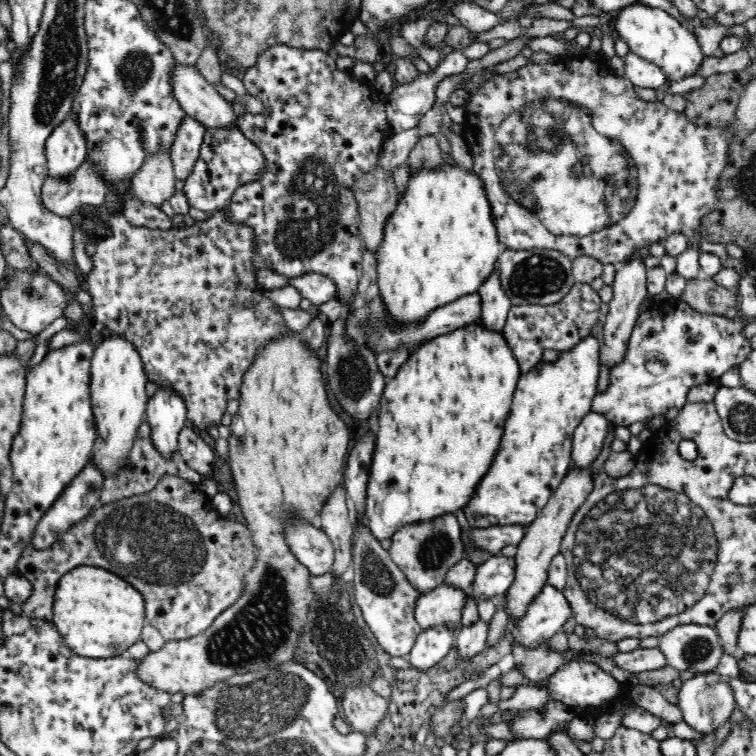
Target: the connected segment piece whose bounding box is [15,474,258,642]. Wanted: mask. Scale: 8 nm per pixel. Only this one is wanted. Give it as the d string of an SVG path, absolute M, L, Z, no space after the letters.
M163 474L150 492L94 505L81 521L62 531L49 547L34 548L32 538L34 532L15 562L15 572L33 587L30 596L19 604L22 614L51 622L58 579L77 566L96 566L126 578L143 596L144 622L158 630L165 642L192 638L208 630L224 610L240 600L246 588L246 576L258 562L258 551L248 526L225 519L199 484L169 474Z

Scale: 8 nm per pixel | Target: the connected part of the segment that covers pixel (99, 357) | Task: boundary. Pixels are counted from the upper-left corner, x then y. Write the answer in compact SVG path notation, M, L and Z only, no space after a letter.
M106 331L96 343L90 367L90 399L96 419L98 438L94 442L92 460L102 469L102 474L118 469L118 462L126 458L134 433L145 416L145 406L149 401L144 388L148 377L142 357L134 343L122 334Z

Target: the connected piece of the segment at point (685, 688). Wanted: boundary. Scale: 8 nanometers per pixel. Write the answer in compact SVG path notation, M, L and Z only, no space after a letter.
M708 673L697 675L682 684L676 706L684 722L700 734L710 734L731 716L736 705L727 678Z

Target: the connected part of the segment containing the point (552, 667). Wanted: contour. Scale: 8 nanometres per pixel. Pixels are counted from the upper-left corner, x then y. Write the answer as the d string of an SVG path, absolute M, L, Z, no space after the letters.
M546 643L532 650L523 650L521 646L513 646L516 663L520 666L520 670L523 669L522 674L528 678L530 686L536 689L544 688L545 681L556 672L558 666L570 662L562 660L563 656L573 654L570 650L565 653L545 651L545 645Z

